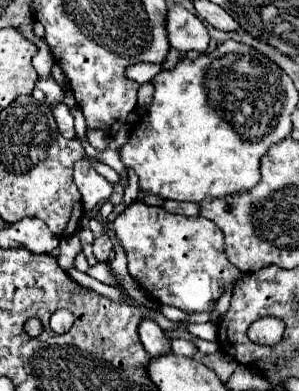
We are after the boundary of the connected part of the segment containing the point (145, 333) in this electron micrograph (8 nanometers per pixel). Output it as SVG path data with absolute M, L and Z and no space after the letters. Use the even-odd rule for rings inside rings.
M144 319L142 323L140 323L140 327L138 327L138 333L140 333L140 341L142 341L142 345L144 345L144 349L148 351L148 355L152 357L152 359L156 359L156 357L160 357L160 355L168 355L168 353L172 353L172 349L170 349L170 339L164 335L164 331L154 323L154 321L148 321L148 319Z

